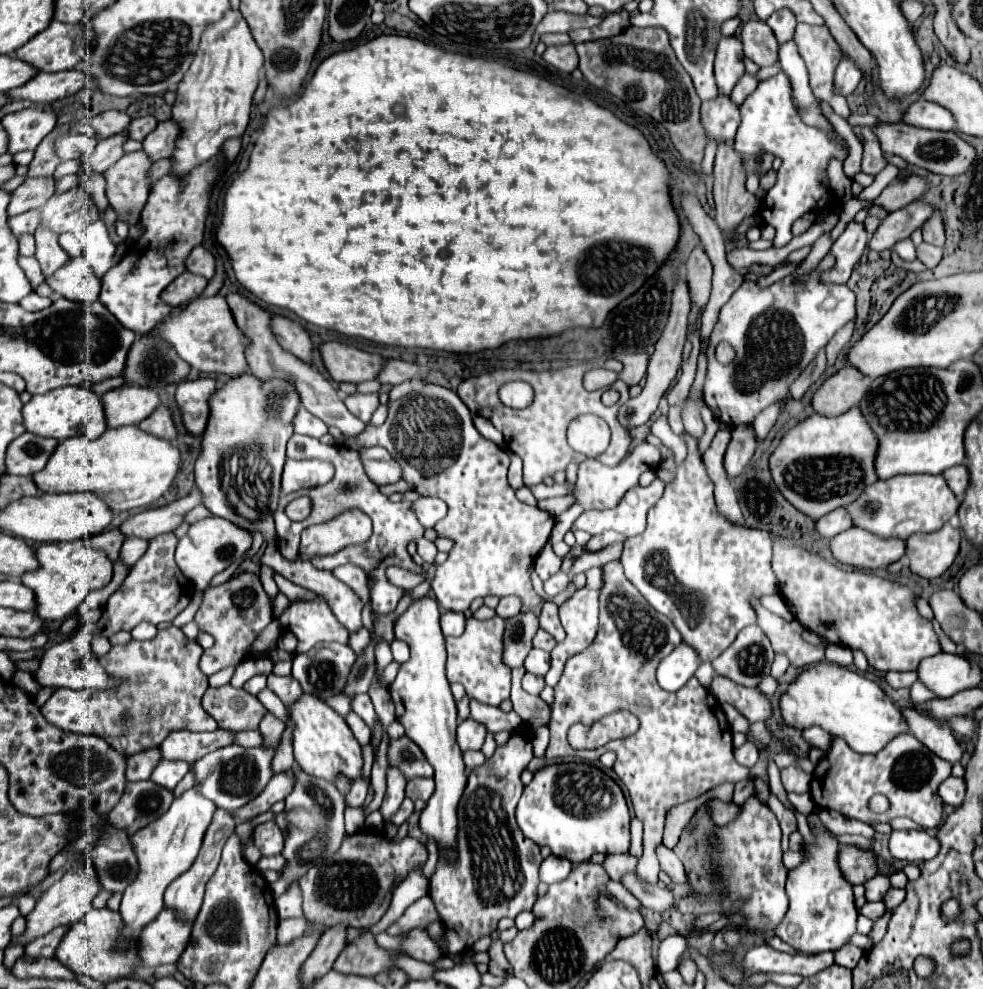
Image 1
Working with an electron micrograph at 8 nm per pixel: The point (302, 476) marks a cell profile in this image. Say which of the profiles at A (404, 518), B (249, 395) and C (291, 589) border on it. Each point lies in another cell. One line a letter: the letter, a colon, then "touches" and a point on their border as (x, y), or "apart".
A: touches (318, 485)
B: touches (281, 476)
C: apart

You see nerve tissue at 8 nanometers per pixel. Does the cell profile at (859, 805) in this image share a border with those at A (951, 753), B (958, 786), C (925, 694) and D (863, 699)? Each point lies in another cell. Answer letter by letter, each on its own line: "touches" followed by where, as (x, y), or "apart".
A: touches (930, 750)
B: touches (938, 787)
C: apart
D: touches (867, 753)

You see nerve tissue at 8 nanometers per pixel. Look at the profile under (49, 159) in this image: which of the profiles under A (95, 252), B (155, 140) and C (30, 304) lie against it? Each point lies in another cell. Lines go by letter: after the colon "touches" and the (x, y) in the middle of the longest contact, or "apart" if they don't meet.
A: apart
B: apart
C: apart

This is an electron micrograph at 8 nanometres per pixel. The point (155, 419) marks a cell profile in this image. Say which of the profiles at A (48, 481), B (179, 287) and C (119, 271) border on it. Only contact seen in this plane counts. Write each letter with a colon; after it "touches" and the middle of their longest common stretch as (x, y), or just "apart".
A: touches (155, 435)
B: apart
C: apart

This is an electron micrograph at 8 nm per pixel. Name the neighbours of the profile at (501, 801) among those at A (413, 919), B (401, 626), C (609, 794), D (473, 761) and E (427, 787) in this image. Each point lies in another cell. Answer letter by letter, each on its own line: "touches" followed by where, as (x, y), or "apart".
A: touches (434, 906)
B: touches (456, 814)
C: touches (517, 822)
D: touches (476, 767)
E: apart

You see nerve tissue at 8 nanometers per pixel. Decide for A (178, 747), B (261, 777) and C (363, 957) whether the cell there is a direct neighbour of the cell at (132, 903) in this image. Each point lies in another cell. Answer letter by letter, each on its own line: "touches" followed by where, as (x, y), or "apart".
A: apart
B: touches (205, 797)
C: apart

